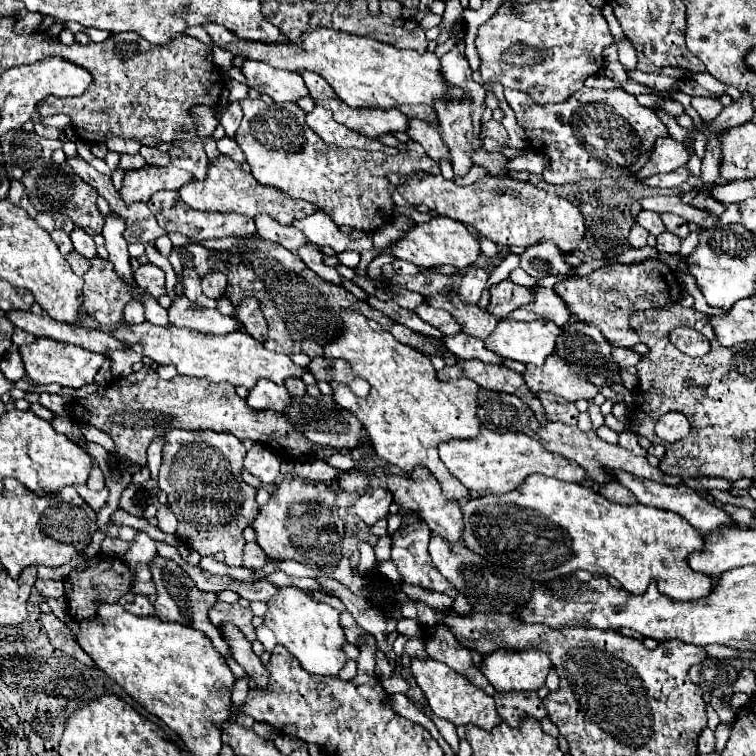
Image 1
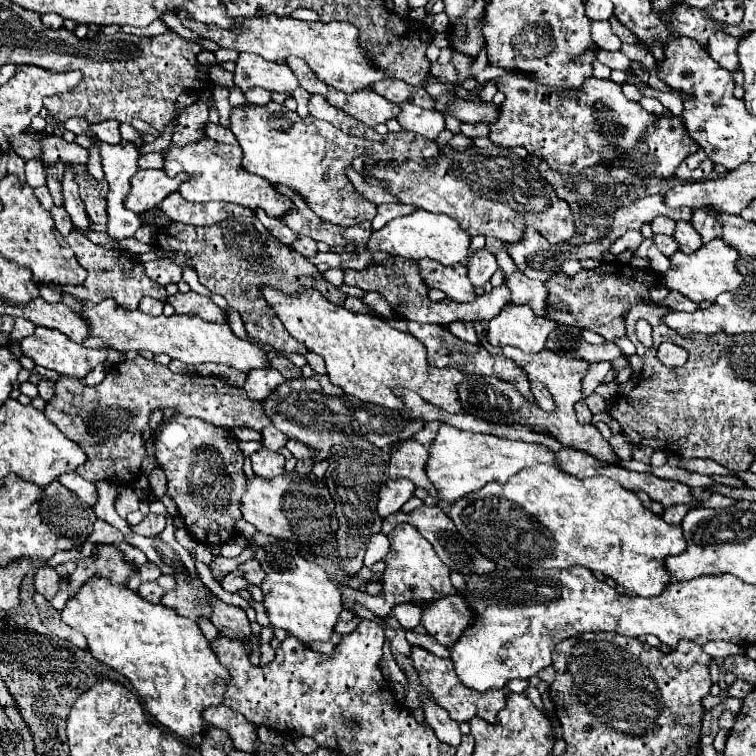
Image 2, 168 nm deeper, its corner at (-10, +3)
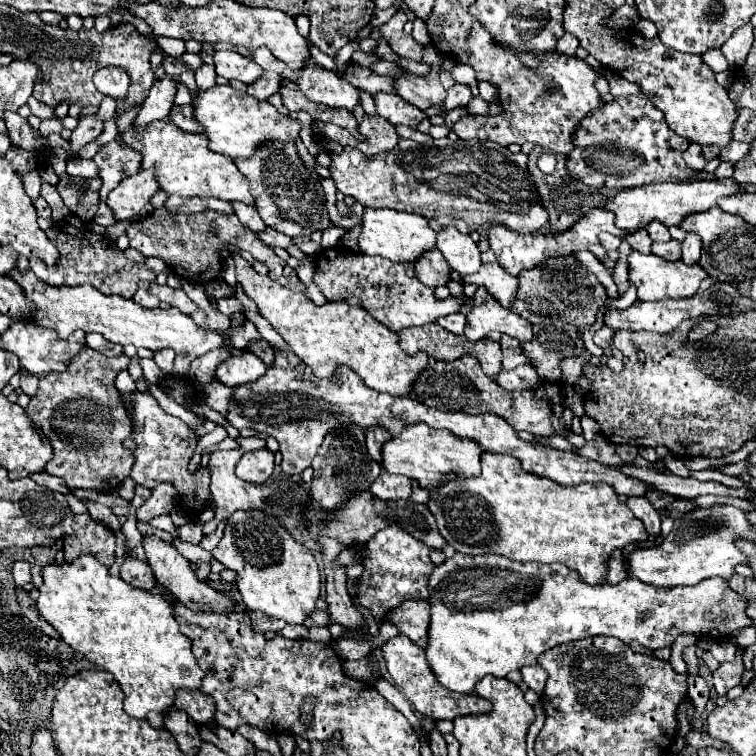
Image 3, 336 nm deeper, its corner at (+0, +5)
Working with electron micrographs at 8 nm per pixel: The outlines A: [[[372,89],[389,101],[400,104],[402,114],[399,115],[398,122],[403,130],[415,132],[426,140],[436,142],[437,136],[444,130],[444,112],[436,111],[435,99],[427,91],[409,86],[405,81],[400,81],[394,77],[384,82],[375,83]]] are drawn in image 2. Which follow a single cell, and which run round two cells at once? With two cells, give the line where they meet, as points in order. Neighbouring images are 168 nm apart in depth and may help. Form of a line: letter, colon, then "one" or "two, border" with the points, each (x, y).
A: two, border (399, 103), (410, 102), (426, 109), (435, 110)

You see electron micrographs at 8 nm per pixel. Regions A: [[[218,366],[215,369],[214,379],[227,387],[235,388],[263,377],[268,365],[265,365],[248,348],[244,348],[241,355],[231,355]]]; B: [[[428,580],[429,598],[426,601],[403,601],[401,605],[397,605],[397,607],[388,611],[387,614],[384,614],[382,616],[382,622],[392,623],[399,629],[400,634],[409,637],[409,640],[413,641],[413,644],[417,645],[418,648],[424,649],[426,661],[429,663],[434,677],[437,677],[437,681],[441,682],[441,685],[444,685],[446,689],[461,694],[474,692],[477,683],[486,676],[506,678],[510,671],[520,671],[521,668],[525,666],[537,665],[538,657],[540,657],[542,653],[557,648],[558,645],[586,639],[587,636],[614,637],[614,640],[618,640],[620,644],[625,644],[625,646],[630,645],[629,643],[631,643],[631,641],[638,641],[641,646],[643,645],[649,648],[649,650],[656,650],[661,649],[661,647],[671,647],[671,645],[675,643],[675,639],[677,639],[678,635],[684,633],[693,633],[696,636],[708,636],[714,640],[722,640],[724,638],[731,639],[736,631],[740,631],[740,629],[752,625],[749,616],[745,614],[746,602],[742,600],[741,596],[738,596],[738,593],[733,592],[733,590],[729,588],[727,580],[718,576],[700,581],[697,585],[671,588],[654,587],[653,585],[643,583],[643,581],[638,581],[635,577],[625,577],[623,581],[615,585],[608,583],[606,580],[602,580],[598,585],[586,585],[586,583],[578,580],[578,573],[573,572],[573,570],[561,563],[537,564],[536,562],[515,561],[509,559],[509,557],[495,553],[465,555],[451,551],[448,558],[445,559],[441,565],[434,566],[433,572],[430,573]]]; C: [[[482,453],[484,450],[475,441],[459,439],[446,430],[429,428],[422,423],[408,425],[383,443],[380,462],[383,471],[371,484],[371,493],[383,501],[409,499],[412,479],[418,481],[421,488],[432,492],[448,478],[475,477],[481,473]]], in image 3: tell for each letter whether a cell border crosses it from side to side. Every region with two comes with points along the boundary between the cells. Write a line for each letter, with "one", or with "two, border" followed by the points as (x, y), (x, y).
A: one
B: two, border (426, 601), (429, 606), (429, 618), (424, 648)
C: two, border (383, 471), (408, 476), (411, 479)

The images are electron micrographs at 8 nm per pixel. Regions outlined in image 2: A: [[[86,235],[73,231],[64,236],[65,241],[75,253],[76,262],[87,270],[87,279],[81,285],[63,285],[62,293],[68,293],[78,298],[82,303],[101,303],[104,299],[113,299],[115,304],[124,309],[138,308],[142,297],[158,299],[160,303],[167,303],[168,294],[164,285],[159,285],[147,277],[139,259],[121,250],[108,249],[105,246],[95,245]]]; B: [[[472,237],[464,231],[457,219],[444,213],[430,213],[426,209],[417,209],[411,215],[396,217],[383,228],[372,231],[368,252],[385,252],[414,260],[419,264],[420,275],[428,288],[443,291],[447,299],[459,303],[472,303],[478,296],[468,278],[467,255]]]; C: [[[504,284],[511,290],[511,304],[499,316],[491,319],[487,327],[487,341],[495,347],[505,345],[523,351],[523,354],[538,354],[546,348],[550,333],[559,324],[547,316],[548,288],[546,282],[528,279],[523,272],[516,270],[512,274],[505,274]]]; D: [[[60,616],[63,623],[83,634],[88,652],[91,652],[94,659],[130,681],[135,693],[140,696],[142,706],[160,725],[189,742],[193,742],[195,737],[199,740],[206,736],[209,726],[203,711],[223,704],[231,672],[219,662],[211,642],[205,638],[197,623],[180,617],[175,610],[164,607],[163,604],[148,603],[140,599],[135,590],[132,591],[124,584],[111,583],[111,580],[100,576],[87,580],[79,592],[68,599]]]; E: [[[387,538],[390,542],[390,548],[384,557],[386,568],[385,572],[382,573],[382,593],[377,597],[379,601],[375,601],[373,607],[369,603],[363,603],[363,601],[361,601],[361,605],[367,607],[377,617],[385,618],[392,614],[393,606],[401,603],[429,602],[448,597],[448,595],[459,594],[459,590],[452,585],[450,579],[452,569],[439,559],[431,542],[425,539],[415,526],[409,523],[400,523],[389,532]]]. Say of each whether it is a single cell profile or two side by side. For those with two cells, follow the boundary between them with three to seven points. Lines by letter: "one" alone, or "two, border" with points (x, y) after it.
A: one
B: two, border (417, 261), (422, 258), (430, 258), (446, 265), (457, 262), (464, 264)
C: two, border (511, 304), (527, 305), (537, 315), (545, 316)
D: one
E: one

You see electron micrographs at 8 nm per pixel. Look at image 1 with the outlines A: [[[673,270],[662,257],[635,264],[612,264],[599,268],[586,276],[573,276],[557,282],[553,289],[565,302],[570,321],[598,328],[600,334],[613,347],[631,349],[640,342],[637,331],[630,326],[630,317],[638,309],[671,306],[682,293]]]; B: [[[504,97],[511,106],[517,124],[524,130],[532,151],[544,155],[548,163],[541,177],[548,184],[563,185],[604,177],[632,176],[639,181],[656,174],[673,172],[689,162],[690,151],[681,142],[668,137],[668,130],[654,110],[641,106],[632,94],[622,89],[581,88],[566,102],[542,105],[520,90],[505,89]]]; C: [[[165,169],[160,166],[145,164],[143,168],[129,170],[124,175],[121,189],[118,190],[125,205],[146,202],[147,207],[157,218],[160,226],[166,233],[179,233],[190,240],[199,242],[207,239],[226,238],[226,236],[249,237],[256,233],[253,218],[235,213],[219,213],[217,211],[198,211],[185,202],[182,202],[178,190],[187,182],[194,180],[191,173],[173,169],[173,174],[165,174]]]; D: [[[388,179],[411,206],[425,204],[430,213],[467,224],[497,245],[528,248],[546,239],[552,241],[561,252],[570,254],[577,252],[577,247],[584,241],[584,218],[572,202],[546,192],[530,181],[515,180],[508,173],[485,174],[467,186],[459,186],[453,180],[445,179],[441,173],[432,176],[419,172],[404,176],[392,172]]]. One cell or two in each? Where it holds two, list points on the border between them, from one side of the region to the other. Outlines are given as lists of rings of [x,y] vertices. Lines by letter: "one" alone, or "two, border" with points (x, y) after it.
A: one
B: two, border (667, 137), (659, 137), (653, 143), (650, 156), (635, 175)
C: two, border (177, 191), (161, 189), (148, 200), (148, 203)
D: one

